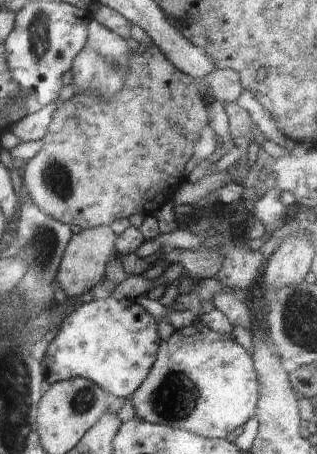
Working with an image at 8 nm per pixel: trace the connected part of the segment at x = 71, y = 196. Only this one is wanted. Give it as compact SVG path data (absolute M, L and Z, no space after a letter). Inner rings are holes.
M157 45L129 51L123 88L111 102L101 102L89 92L87 98L73 98L69 94L60 103L61 114L52 114L48 132L42 138L43 148L20 170L24 194L49 218L82 229L110 226L112 222L121 222L121 218L137 218L137 214L154 215L163 206L174 203L177 188L189 178L187 162L203 130L213 126L209 93L209 84L204 79L178 71Z

